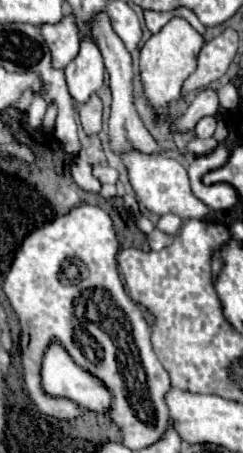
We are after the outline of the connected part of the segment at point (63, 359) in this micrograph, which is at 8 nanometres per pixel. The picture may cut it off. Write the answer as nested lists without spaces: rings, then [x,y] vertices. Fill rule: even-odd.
[[[53,342],[47,348],[42,361],[42,385],[44,391],[54,395],[54,397],[68,397],[70,401],[74,401],[76,405],[80,405],[86,411],[104,415],[110,411],[112,407],[112,393],[110,389],[90,371],[78,367],[78,365],[70,359],[70,356],[59,342]]]

